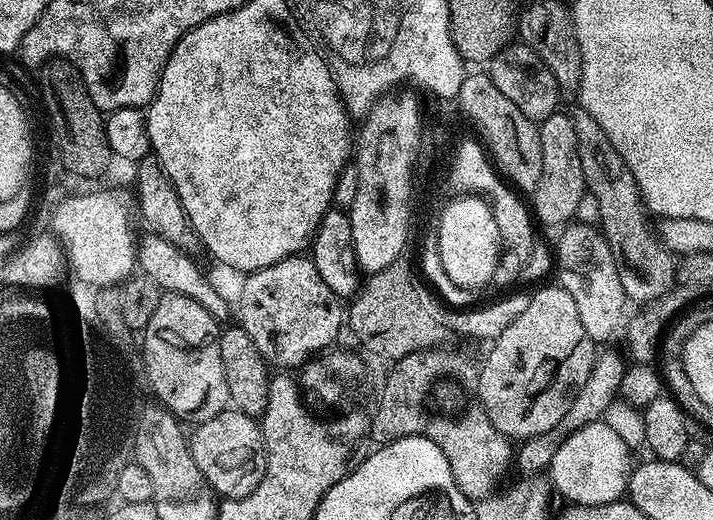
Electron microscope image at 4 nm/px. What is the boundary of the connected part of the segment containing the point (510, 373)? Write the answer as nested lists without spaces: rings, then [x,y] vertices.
[[[559,286],[533,291],[526,310],[502,331],[500,337],[491,341],[490,347],[484,365],[481,363],[478,368],[480,400],[496,429],[516,442],[553,431],[558,422],[562,422],[566,410],[570,410],[570,402],[574,402],[578,390],[582,390],[586,378],[590,378],[590,370],[598,355],[597,341],[586,334],[574,298]]]

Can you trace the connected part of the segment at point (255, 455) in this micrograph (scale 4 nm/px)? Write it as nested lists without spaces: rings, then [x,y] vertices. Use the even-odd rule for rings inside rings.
[[[225,410],[199,425],[195,431],[196,433],[191,433],[190,436],[192,457],[194,462],[198,462],[198,470],[202,470],[212,491],[216,493],[217,497],[225,500],[246,498],[246,494],[253,492],[258,486],[258,482],[262,482],[264,471],[268,468],[268,456],[264,453],[264,436],[260,432],[259,423],[253,417],[241,412]]]

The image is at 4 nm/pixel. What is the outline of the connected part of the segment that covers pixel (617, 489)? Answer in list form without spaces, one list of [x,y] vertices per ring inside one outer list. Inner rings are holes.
[[[603,419],[575,428],[556,445],[550,473],[552,484],[572,504],[609,504],[621,499],[628,490],[628,478],[634,467],[626,442],[614,434]]]

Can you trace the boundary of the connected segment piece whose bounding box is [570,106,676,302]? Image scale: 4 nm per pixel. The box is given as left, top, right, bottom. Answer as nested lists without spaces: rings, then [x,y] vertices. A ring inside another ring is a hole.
[[[576,106],[570,115],[577,131],[578,158],[582,163],[585,189],[598,199],[599,228],[614,254],[625,297],[647,302],[662,297],[675,285],[673,253],[659,241],[638,184],[625,160],[614,148],[610,136],[585,108]]]

